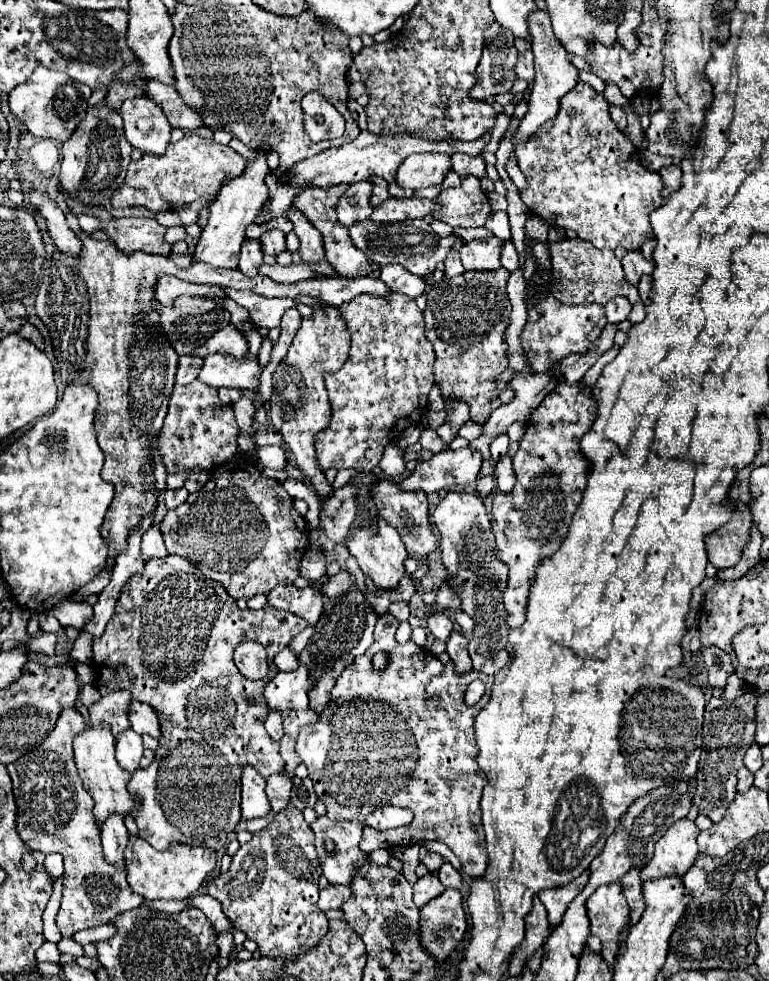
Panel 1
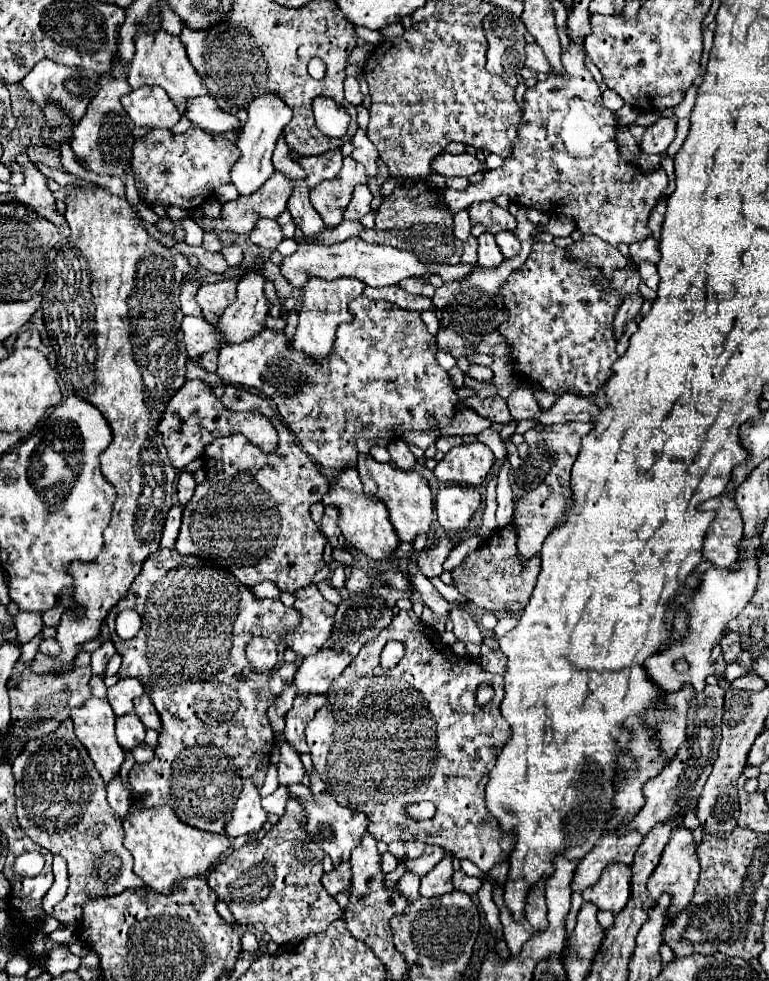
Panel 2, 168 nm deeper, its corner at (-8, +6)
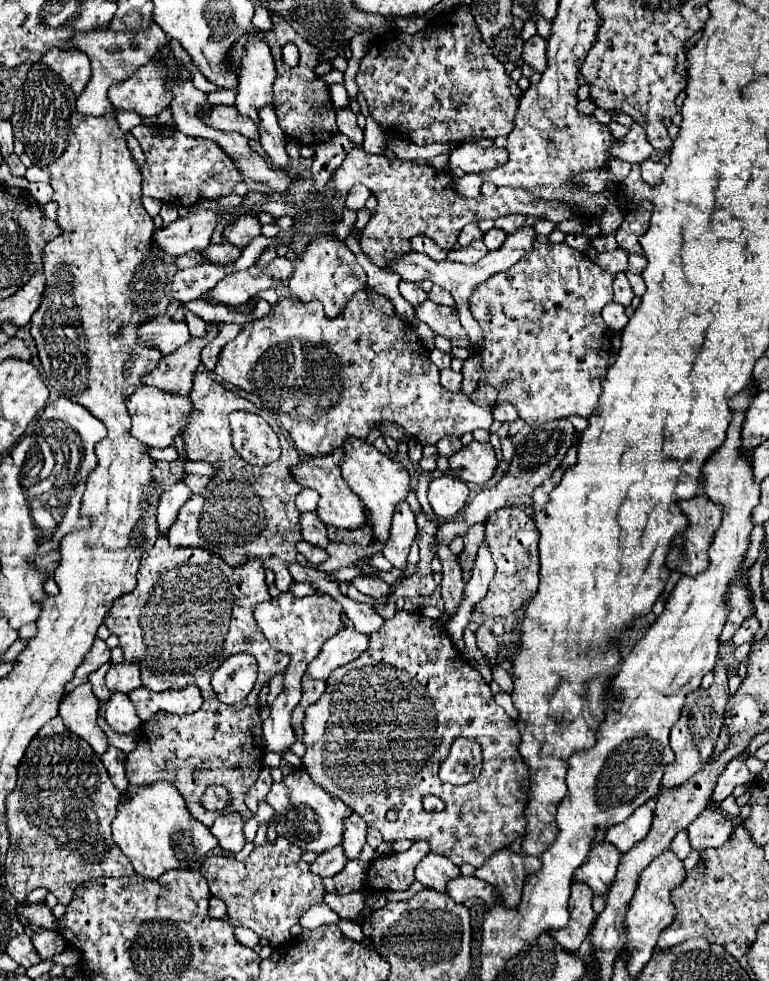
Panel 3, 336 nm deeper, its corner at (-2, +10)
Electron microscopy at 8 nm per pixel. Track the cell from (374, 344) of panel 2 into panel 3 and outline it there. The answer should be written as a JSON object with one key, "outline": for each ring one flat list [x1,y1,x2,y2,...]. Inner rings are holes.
{"outline":[[357,291,345,311,335,317,335,319,327,319,325,313,323,313,323,307,319,301,311,301,311,303,299,303,295,299,281,299,269,315,265,315,263,319,257,319,257,321,251,321,243,327,243,331,233,339,229,341,221,353,219,353,219,361,215,365,215,373,227,381,227,383,233,383,253,395,259,395,259,397,265,397,265,399,271,399,273,401,273,413,277,415,279,423,287,429,289,437,293,439,295,447,311,457,321,457,321,455,329,455,333,449,341,449,345,439,347,437,359,437,359,439,367,439,369,435,369,427,375,427,377,423,381,421,391,421,391,423,399,423,411,437,415,437,419,443,423,445,435,445,441,437,447,437,447,435,455,435,455,437,461,437,463,433,471,433,475,429,489,429,491,423,493,423,493,415,491,415,491,409,485,409,485,407,477,407,471,399,465,397,465,393,451,393,447,391,441,381,439,381,439,369,433,365,431,357,429,357,429,351,421,345,421,341,417,339,415,331,413,331,413,325,403,321,397,313,395,313,395,307,393,303,379,295,377,291]]}

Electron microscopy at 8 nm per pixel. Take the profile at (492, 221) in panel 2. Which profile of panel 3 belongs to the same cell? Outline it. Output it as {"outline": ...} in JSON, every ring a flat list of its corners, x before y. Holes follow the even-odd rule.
{"outline":[[503,215,503,217,495,219,495,227,503,229,505,233,513,233,513,231,521,229,523,223,525,223,523,215]]}

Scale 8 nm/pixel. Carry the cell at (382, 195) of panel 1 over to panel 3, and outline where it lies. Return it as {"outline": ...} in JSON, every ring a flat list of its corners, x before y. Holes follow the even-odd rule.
{"outline":[[349,107,337,109,337,127,339,127,339,133,347,135,355,147,361,147,363,129,357,125,357,115]]}

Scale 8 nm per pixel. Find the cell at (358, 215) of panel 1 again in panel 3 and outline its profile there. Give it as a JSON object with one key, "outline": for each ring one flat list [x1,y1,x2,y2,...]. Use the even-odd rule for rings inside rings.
{"outline":[[353,185,347,199,345,199,345,207,351,211,359,211,365,207,365,201,369,199,371,191,365,185]]}

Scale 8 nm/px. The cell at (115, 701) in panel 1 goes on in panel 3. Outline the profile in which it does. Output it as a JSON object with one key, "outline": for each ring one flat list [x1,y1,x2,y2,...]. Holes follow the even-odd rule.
{"outline":[[121,663,111,665,107,673,107,687,111,693,129,693,137,687,141,687,141,675,139,667,135,663]]}

